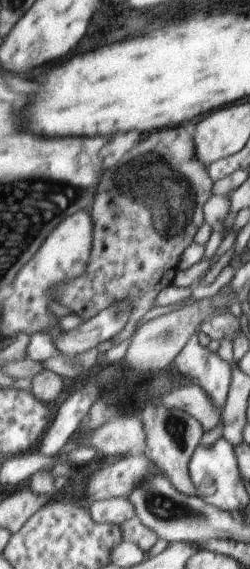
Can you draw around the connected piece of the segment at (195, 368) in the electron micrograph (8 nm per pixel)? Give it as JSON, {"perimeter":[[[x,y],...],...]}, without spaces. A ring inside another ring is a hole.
{"perimeter":[[[198,332],[190,337],[182,352],[172,360],[172,366],[182,375],[196,380],[212,398],[216,408],[224,408],[232,379],[230,363],[198,342]]]}

